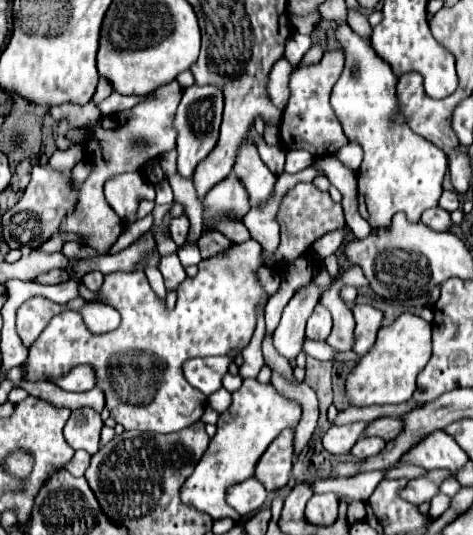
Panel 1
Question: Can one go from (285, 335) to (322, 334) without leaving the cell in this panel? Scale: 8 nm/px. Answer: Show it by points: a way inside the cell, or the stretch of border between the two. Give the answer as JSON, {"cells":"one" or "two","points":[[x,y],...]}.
{"cells":"two","points":[[305,338],[305,329],[307,326],[307,321],[313,314],[314,308],[320,303]]}

